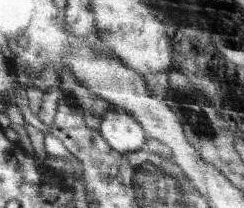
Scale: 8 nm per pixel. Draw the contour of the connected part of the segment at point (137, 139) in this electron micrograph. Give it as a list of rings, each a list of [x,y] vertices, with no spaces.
[[[117,108],[107,111],[102,116],[98,131],[118,152],[134,152],[144,144],[142,127],[131,113]]]

